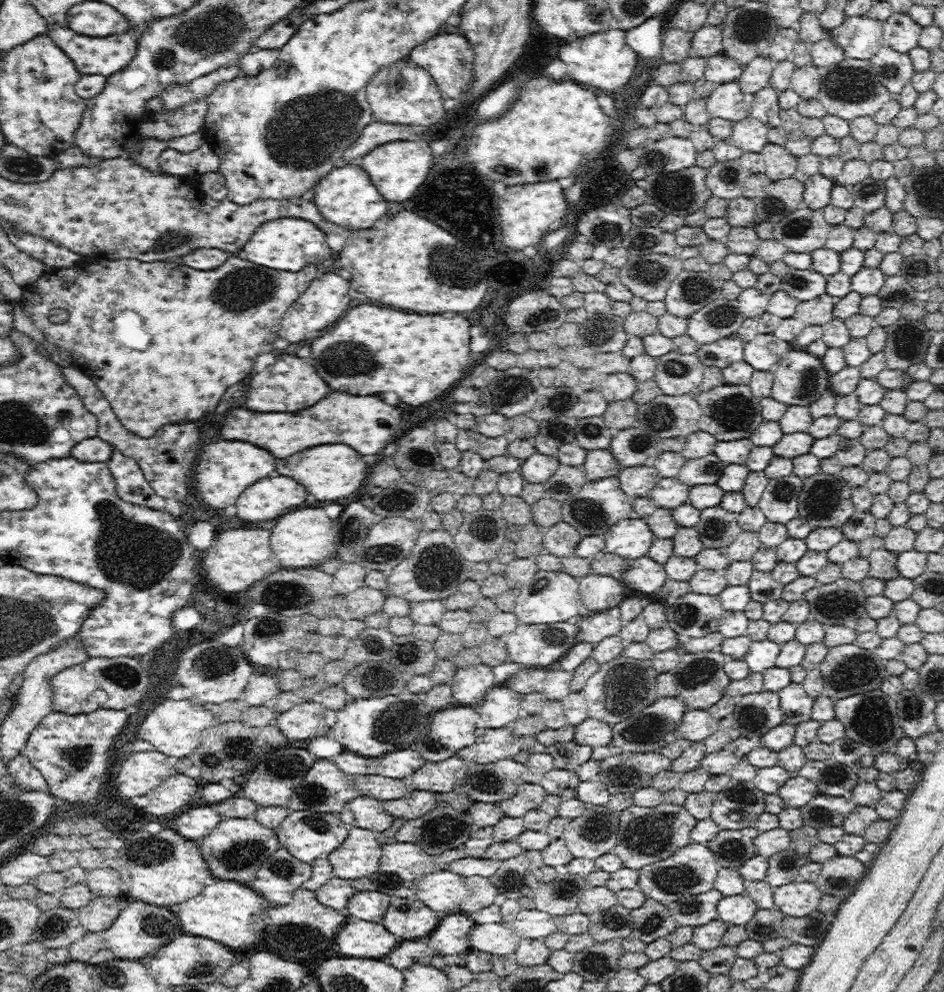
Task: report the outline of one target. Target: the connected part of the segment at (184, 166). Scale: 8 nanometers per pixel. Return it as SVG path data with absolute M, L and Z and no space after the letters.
M206 143L186 153L168 147L160 153L157 161L162 173L180 177L214 172L219 168L218 155Z

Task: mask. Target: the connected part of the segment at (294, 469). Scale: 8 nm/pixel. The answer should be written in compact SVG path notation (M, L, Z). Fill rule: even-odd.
M330 444L330 446L314 446L302 450L286 460L276 460L276 472L294 478L306 488L308 494L316 496L318 500L338 500L350 496L352 492L356 492L356 488L362 486L368 474L368 466L362 460L362 456L354 452L350 446Z

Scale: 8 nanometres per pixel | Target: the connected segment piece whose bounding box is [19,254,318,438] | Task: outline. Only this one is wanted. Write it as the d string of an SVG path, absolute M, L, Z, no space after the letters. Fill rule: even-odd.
M229 255L228 260L216 268L216 270L194 270L194 268L174 261L154 261L142 262L135 258L122 258L110 261L98 261L88 263L87 265L74 265L70 268L53 268L46 270L42 274L40 280L34 284L24 287L20 304L24 310L30 315L36 328L44 334L45 340L53 344L56 348L63 348L74 358L74 362L84 374L88 375L111 404L115 415L120 419L124 428L130 432L141 436L142 438L150 438L156 434L159 428L165 424L172 422L180 422L180 420L196 420L200 418L204 412L208 412L208 408L214 408L220 398L224 396L224 392L240 382L244 376L248 376L248 372L252 370L252 364L256 362L256 358L260 354L268 354L272 352L272 344L278 338L278 328L286 310L292 306L293 302L307 289L307 286L318 276L316 276L318 268L316 264L310 264L298 272L290 272L284 270L270 270L264 266L258 266L250 260L242 260L238 256ZM54 308L64 308L68 311L70 318L64 324L52 324L48 321L48 313Z

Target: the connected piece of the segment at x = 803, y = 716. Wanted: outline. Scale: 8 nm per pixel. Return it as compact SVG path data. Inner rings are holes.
M791 682L779 690L779 705L783 723L796 726L811 719L814 699L805 691L803 683Z

